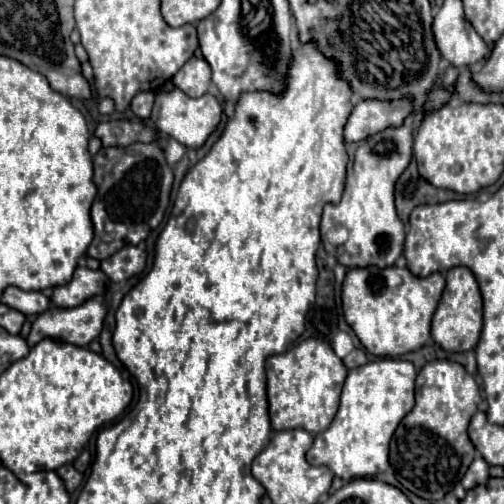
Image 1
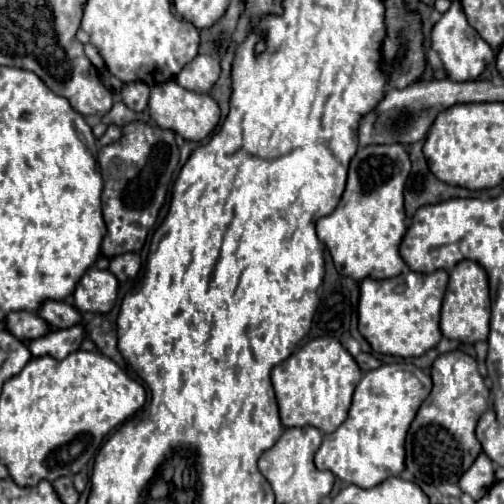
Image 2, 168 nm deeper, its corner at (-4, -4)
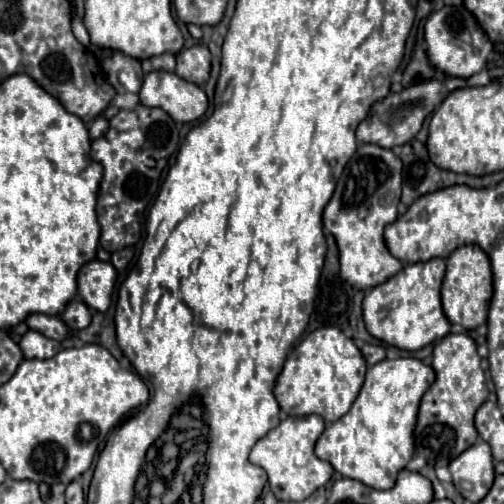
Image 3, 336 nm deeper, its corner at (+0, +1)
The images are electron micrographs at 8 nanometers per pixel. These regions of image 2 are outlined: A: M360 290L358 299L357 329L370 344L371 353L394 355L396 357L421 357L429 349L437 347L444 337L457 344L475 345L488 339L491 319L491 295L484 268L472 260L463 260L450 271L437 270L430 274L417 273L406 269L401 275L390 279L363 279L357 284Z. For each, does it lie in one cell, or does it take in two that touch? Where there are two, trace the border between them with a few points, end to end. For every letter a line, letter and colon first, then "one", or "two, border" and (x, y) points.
A: two, border (449, 271), (438, 322), (439, 330), (443, 335)

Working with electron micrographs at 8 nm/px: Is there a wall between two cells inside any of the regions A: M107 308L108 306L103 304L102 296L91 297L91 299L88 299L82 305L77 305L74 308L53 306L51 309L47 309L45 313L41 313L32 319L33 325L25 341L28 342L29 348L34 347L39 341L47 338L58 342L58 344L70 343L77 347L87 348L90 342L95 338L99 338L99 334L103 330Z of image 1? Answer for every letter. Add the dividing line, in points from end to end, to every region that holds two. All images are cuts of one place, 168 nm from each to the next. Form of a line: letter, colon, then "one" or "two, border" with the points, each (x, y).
A: one

